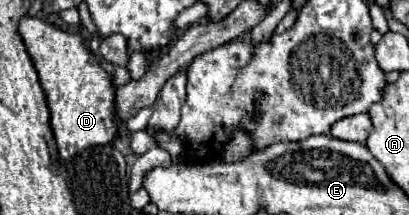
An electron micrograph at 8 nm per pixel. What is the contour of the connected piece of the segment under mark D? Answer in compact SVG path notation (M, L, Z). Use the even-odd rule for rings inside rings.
M31 16L21 18L17 32L37 68L37 76L49 106L49 124L57 142L59 162L73 158L89 146L111 142L117 134L113 100L115 88L109 74L99 66L95 54L83 46L83 38Z

